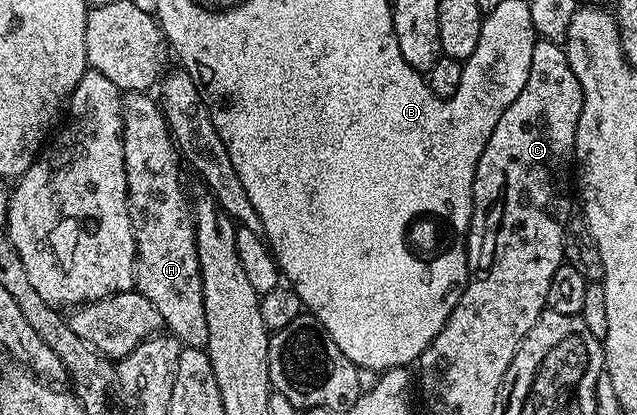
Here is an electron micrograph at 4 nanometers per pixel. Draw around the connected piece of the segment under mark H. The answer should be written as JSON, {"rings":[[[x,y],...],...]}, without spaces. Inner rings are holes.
{"rings":[[[129,92],[123,97],[123,157],[127,183],[127,210],[135,235],[135,287],[161,314],[166,331],[189,348],[206,349],[209,342],[209,322],[205,322],[203,280],[199,277],[199,259],[195,241],[195,218],[189,196],[183,193],[179,177],[181,157],[171,132],[159,109],[156,97],[147,92]]]}

